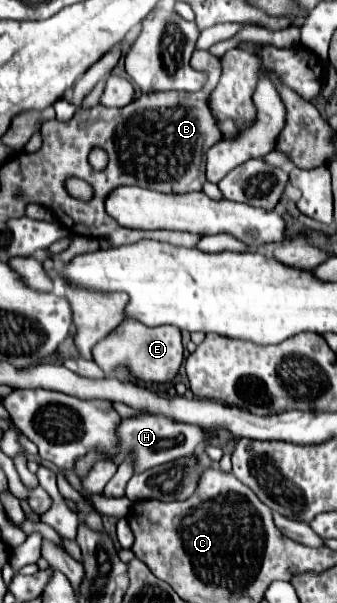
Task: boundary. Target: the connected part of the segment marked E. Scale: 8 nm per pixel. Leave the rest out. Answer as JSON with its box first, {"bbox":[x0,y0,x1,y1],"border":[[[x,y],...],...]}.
{"bbox":[91,319,183,383],"border":[[[135,319],[121,321],[105,339],[101,339],[91,349],[93,361],[107,373],[113,375],[115,369],[125,367],[133,379],[141,383],[167,383],[173,381],[183,363],[181,331],[173,325],[145,327]]]}

